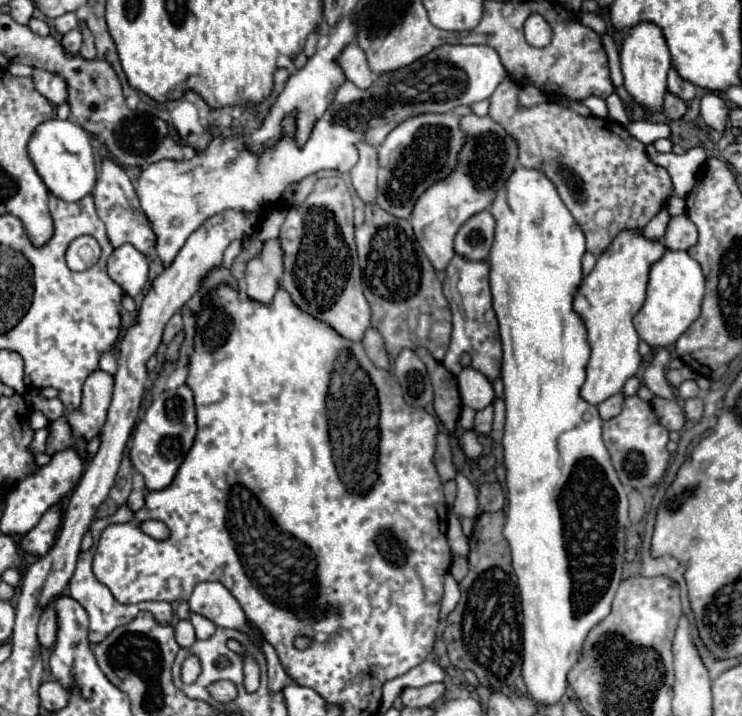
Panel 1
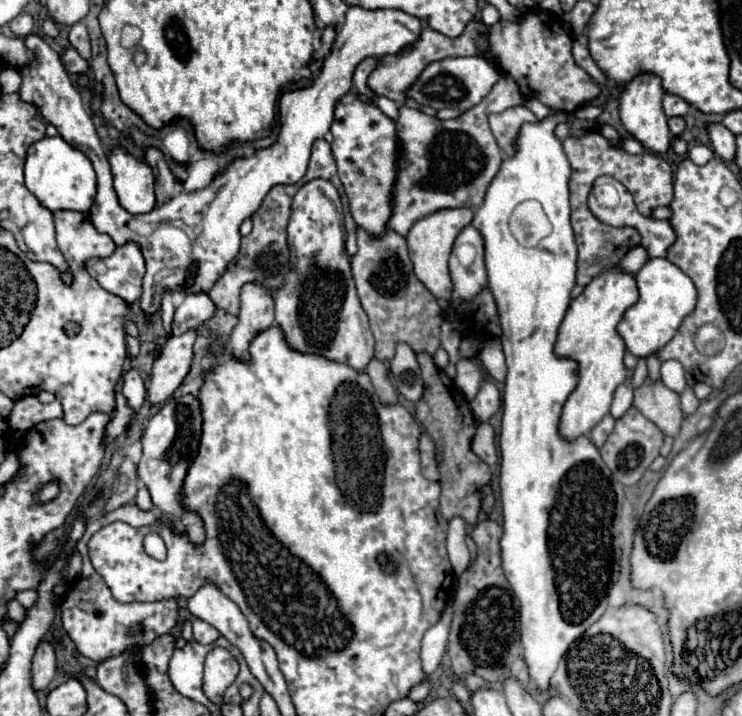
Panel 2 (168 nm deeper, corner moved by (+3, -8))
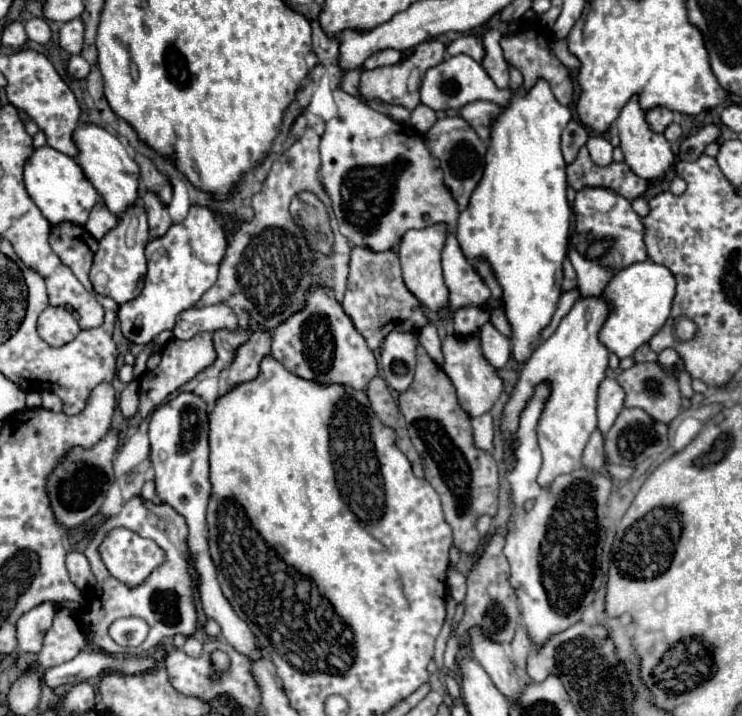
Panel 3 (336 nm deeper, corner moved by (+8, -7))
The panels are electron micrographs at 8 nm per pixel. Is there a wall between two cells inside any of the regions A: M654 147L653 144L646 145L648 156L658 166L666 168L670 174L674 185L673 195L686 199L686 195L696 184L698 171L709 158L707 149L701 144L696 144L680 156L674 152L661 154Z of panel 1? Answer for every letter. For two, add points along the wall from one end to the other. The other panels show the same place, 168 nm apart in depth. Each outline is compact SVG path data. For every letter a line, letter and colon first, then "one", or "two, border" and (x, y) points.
A: one

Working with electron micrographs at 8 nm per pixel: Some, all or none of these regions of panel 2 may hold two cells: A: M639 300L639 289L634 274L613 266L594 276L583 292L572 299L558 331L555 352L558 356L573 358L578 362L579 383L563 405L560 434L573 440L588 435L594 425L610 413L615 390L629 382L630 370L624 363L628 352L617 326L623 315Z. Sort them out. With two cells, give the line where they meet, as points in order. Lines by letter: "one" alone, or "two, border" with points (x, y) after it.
A: one

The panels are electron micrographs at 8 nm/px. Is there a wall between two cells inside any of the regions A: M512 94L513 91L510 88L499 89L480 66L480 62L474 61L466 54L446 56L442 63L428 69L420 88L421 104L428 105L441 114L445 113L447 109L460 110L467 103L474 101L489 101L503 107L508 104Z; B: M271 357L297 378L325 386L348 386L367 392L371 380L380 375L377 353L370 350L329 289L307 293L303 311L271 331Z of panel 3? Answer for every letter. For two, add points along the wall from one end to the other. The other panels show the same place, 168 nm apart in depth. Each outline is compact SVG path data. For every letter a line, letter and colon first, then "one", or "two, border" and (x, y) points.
A: one
B: one

